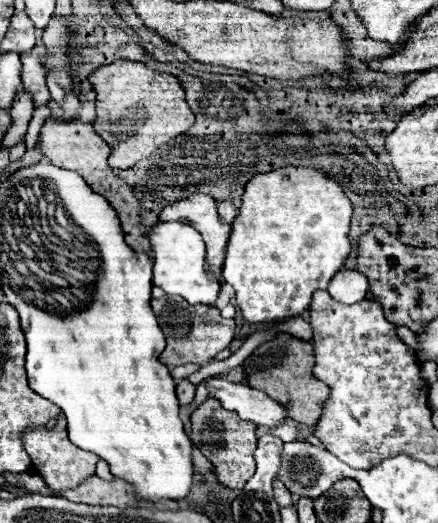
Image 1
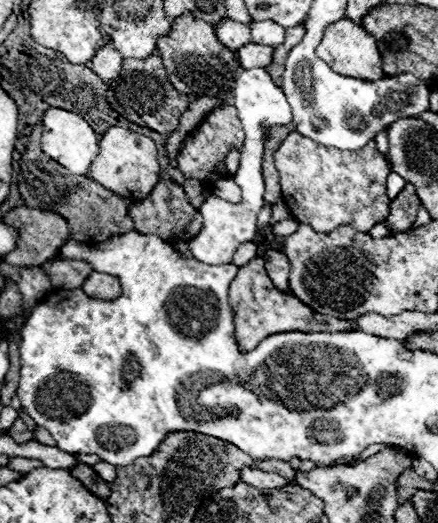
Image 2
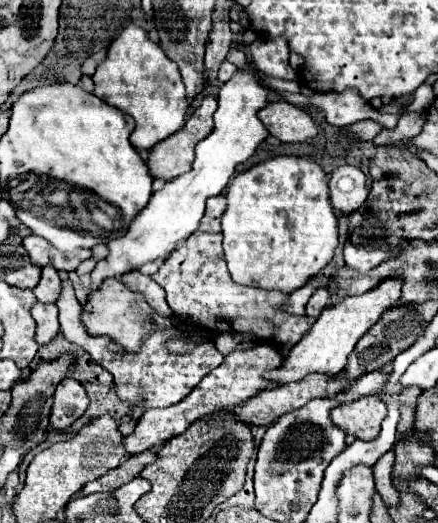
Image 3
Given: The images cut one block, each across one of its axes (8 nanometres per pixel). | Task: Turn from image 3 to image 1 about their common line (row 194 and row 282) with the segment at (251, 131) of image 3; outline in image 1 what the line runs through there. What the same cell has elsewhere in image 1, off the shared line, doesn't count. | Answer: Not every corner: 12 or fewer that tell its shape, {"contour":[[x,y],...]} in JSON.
{"contour":[[182,222],[148,228],[152,284],[212,306],[220,284],[206,246]]}

